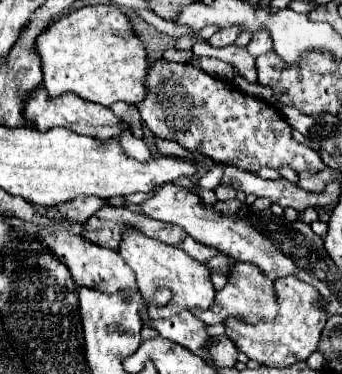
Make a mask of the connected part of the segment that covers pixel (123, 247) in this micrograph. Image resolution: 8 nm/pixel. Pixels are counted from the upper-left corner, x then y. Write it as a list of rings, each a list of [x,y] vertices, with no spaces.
[[[125,227],[123,229],[123,239],[121,239],[121,245],[119,245],[119,253],[127,261],[127,265],[135,271],[139,291],[145,299],[151,299],[151,295],[155,293],[155,285],[165,285],[169,291],[173,291],[173,297],[165,307],[155,307],[153,305],[151,309],[147,309],[149,317],[153,317],[153,319],[171,317],[171,315],[177,315],[179,311],[191,309],[191,307],[209,309],[209,305],[213,303],[215,287],[211,283],[211,277],[209,277],[211,273],[209,273],[207,265],[199,263],[197,259],[187,255],[183,249],[177,249],[177,247],[167,245],[163,241],[149,239],[139,229]]]

